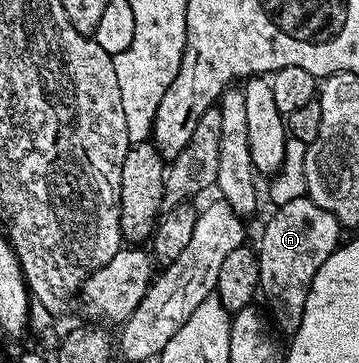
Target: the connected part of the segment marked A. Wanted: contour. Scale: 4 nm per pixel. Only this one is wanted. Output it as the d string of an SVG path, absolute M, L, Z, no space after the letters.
M308 195L278 205L274 211L275 217L264 226L263 237L257 247L259 284L262 295L273 300L271 316L276 329L290 338L300 328L305 299L317 270L321 270L325 258L340 247L341 225L333 214L329 214L329 210L321 210L321 206L317 206L317 202L313 202Z

